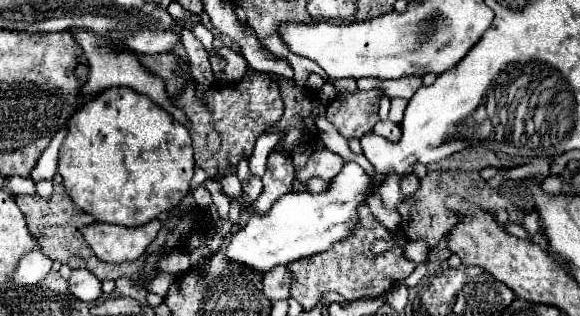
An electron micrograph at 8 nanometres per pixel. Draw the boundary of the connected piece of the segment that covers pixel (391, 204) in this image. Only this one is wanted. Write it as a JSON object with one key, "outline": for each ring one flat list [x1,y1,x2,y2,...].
{"outline":[[387,172,387,176,383,178,383,182,381,182,381,186,379,186,379,194,381,194,381,198,383,198,383,204,385,204,385,208,389,208,389,210,395,210,395,206,399,206,401,202,403,202,403,194,399,192,399,174,395,174,395,172]]}

